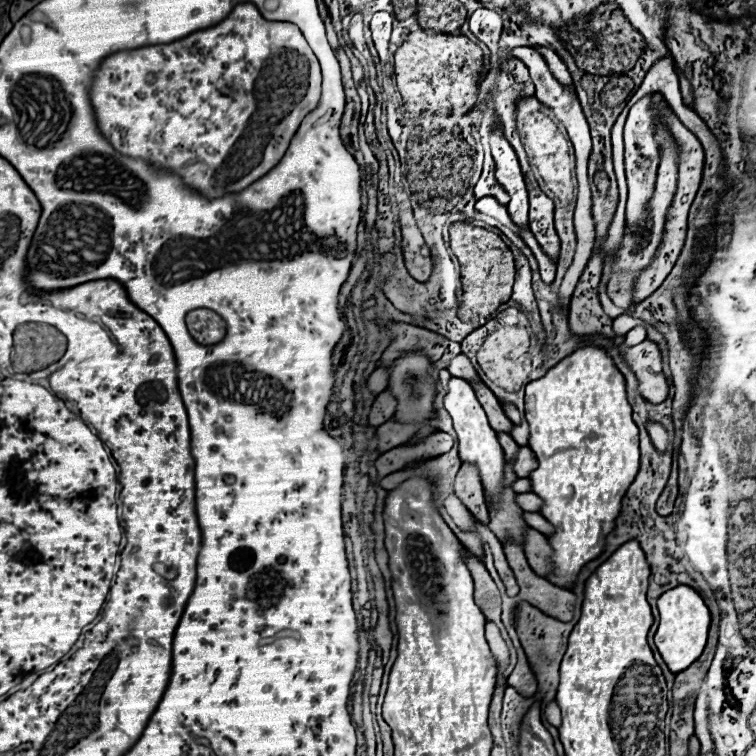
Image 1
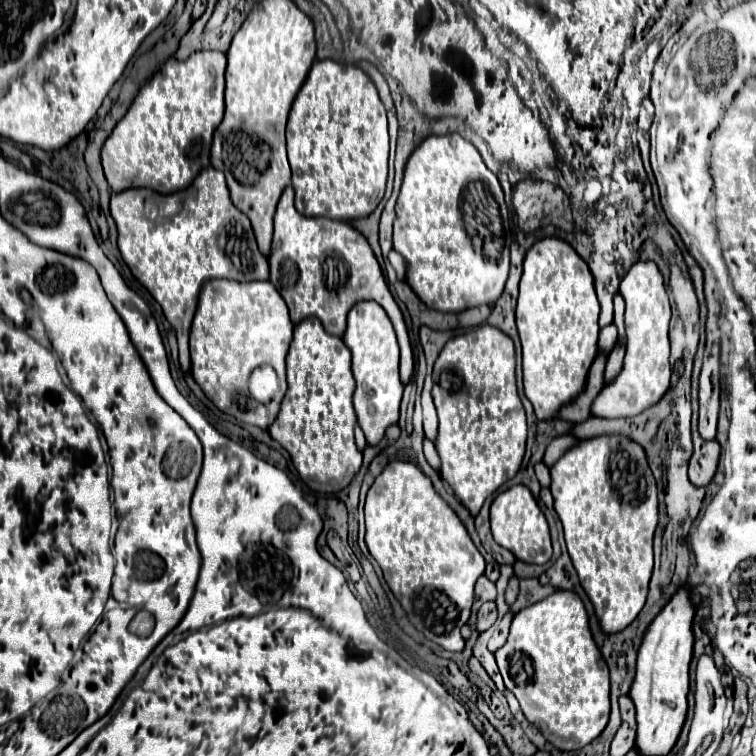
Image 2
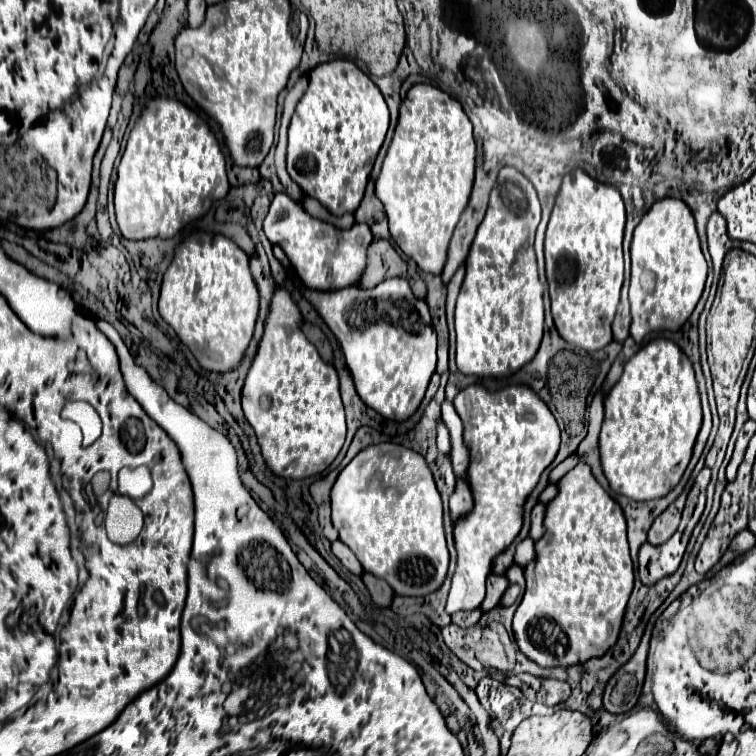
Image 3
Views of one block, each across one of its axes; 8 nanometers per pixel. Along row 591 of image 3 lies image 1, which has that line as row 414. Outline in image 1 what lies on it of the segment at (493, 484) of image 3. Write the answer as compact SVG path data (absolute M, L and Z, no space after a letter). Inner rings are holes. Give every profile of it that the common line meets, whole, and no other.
M450 378L448 384L448 394L444 398L444 406L450 412L452 420L454 420L454 430L458 434L458 448L460 448L460 460L474 464L478 468L478 476L480 482L484 486L484 496L490 502L498 502L504 490L504 452L502 446L498 442L496 432L488 426L486 414L474 394L474 388L470 386L470 382L462 380L462 378Z

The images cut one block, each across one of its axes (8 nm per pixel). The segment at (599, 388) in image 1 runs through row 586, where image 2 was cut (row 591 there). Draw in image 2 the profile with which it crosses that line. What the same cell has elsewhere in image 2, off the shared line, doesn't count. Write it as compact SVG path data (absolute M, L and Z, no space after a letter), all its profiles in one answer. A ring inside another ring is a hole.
M560 590L520 610L508 642L496 650L504 686L518 698L526 720L560 750L590 744L608 724L610 676L608 666L588 628L588 614L578 594Z

